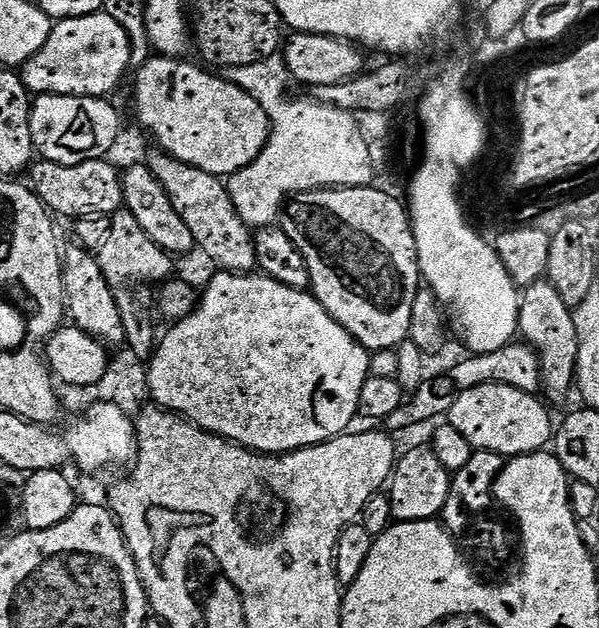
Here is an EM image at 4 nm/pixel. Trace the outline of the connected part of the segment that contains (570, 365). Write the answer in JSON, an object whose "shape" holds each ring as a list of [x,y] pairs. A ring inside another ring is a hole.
{"shape":[[[544,279],[535,281],[522,290],[519,302],[519,333],[522,340],[539,353],[541,385],[551,392],[551,397],[559,401],[576,384],[578,363],[578,337],[574,326],[572,306],[561,299],[557,287]]]}

